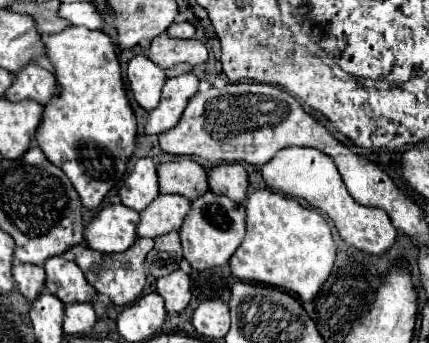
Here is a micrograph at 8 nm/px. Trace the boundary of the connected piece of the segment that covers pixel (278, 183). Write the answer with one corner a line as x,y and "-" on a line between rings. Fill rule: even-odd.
285,147
267,165
261,167
261,175
273,191
303,199
311,207
327,213
347,245
369,255
383,255
395,243
395,229
387,213
355,203
353,197
347,193
347,187
329,155
313,147

